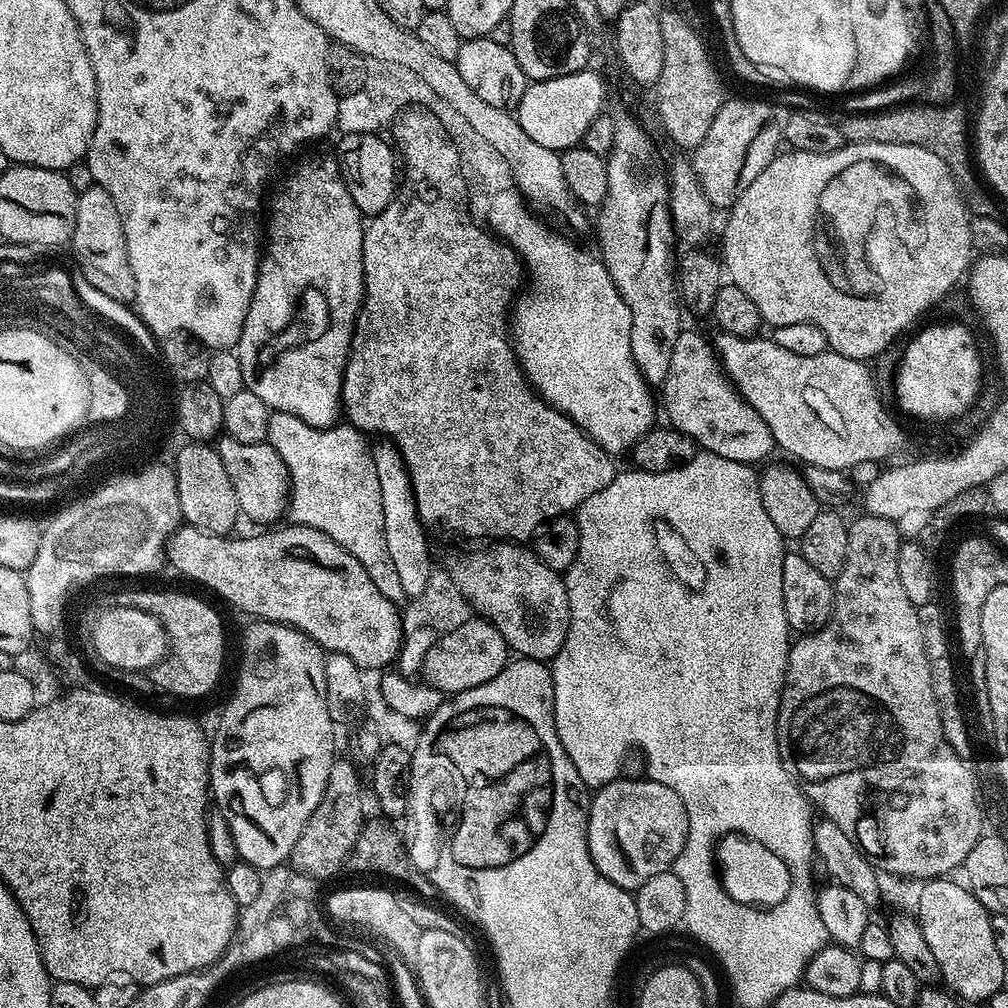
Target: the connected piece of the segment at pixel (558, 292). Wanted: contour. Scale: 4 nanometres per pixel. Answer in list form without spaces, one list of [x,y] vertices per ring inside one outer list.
[[[515,187],[508,188],[508,196],[494,197],[486,217],[487,227],[520,255],[530,284],[532,280],[532,289],[519,293],[510,312],[510,340],[516,359],[541,398],[565,412],[598,447],[610,454],[631,453],[632,447],[657,423],[656,412],[658,416],[657,401],[652,401],[653,389],[642,378],[630,352],[632,314],[599,255],[591,256],[574,241],[563,240],[540,220],[543,219],[533,213]]]

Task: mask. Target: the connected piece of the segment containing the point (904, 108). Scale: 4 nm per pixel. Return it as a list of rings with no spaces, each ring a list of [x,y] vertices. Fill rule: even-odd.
[[[907,102],[897,107],[885,108],[883,111],[866,112],[861,115],[845,115],[839,121],[840,132],[845,143],[864,144],[866,141],[882,142],[890,145],[914,145],[929,150],[946,162],[953,177],[961,183],[961,195],[967,207],[982,206],[984,210],[1000,210],[997,201],[971,177],[972,158],[970,142],[966,134],[970,124],[964,121],[964,112],[956,102],[930,104],[927,102]]]

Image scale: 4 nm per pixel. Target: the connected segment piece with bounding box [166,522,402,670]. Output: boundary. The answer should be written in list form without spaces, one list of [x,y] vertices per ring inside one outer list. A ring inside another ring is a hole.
[[[291,522],[285,523],[285,525],[285,528],[276,526],[271,530],[260,530],[257,536],[244,536],[241,540],[231,540],[233,538],[231,535],[213,536],[211,532],[203,532],[201,528],[185,523],[177,528],[168,540],[166,560],[170,568],[172,564],[174,571],[181,572],[186,579],[193,580],[194,583],[201,584],[202,587],[209,588],[212,592],[217,592],[226,603],[233,604],[236,608],[241,608],[248,616],[256,616],[252,618],[257,621],[269,620],[275,624],[288,624],[291,628],[297,628],[298,631],[305,632],[314,643],[320,645],[325,653],[337,652],[338,654],[346,654],[346,658],[354,658],[354,662],[361,670],[369,670],[368,668],[387,669],[400,652],[402,639],[401,611],[397,608],[397,605],[392,604],[390,598],[386,598],[378,590],[378,586],[374,586],[374,582],[370,582],[370,574],[366,574],[362,562],[358,562],[358,558],[354,558],[354,554],[350,554],[350,550],[338,546],[338,542],[334,542],[334,538],[330,538],[326,534],[322,534],[322,530],[314,530],[310,526],[302,526]]]

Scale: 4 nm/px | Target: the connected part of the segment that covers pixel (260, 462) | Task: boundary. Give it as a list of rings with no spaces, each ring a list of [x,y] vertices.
[[[227,434],[219,437],[215,449],[222,458],[222,466],[226,466],[234,494],[238,494],[241,513],[257,520],[260,526],[275,525],[279,521],[276,519],[287,513],[288,498],[292,494],[292,475],[286,470],[286,462],[282,462],[282,454],[267,442],[238,442],[238,438],[230,438]]]

